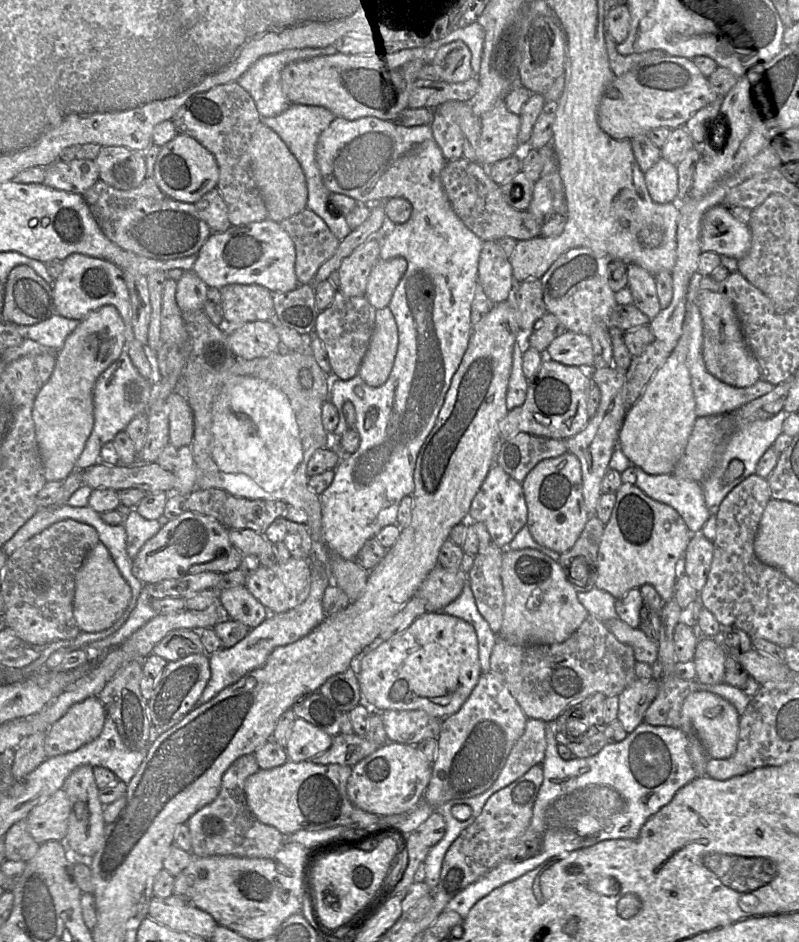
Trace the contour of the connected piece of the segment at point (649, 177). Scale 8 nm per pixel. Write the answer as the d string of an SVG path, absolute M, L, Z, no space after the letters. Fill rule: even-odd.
M660 158L649 170L644 172L646 187L656 203L678 202L677 165Z

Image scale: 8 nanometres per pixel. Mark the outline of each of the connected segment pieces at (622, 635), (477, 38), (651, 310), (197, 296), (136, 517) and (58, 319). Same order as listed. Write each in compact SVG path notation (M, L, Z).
M619 618L608 621L605 624L619 642L632 648L636 662L647 663L649 665L656 662L658 658L658 643L647 638L639 628L633 629Z
M475 22L466 27L458 28L445 37L430 42L425 48L436 52L438 48L453 41L463 41L471 51L471 68L475 75L478 74L484 45L484 30L482 26Z
M629 263L627 287L632 294L633 305L653 320L661 311L654 275L635 263Z
M185 271L177 281L176 302L182 312L203 309L208 286L192 271Z
M135 508L125 516L123 526L126 530L126 550L131 559L135 558L145 542L161 529L158 520L143 518Z
M53 314L47 320L35 325L17 325L17 330L24 339L31 339L58 352L67 336L78 326L79 320Z

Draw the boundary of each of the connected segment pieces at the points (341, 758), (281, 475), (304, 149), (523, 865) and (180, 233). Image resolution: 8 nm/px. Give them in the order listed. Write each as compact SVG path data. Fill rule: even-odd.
M355 733L338 734L333 737L332 745L327 751L308 761L322 765L340 764L352 767L376 751L378 747L380 746Z
M311 349L310 352L281 350L252 360L236 357L235 363L222 373L183 376L177 390L185 396L194 414L191 450L197 469L197 488L223 489L250 500L282 500L307 513L312 539L321 540L321 502L309 487L307 465L314 452L330 442L321 416L330 386L328 373L319 366Z
M291 104L276 116L261 117L261 122L271 128L282 139L299 162L307 185L307 208L323 219L331 232L341 241L352 231L352 229L347 224L345 216L333 216L328 212L328 196L331 192L329 192L323 184L315 157L318 137L334 118L335 116L331 111L321 106Z
M546 723L545 730L546 730L546 750L545 750L544 760L541 763L542 770L543 770L543 782L540 786L540 789L538 791L533 806L533 815L529 827L522 837L523 841L526 841L527 846L532 846L534 841L542 842L542 849L540 850L540 852L538 852L534 856L524 861L521 862L505 861L499 864L497 867L492 869L486 875L481 877L476 882L470 884L463 891L457 894L451 901L448 902L448 904L444 909L445 911L457 912L464 919L468 915L472 907L478 901L480 901L488 894L490 894L493 890L534 870L539 865L548 861L551 858L558 857L561 854L569 854L573 851L584 849L607 840L626 840L626 839L637 838L642 826L646 823L646 821L652 815L657 813L662 807L667 805L680 788L682 788L684 785L688 784L689 782L691 782L696 778L695 771L692 767L689 754L687 751L687 734L685 733L685 731L683 731L680 728L673 728L670 726L652 726L646 723L641 723L633 732L628 734L624 740L614 744L606 744L598 754L588 758L572 758L569 761L563 760L558 754L557 751L558 743L555 740L554 723Z
M147 177L141 185L129 190L115 188L99 179L83 194L83 197L101 230L112 242L124 250L144 257L169 260L197 255L213 233L200 217L194 203L181 202L167 196L160 190L153 177Z

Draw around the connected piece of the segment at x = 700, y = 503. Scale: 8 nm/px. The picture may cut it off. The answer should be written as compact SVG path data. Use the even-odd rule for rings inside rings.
M634 466L635 485L649 498L675 509L692 534L700 533L709 513L700 483L673 474L649 475Z

